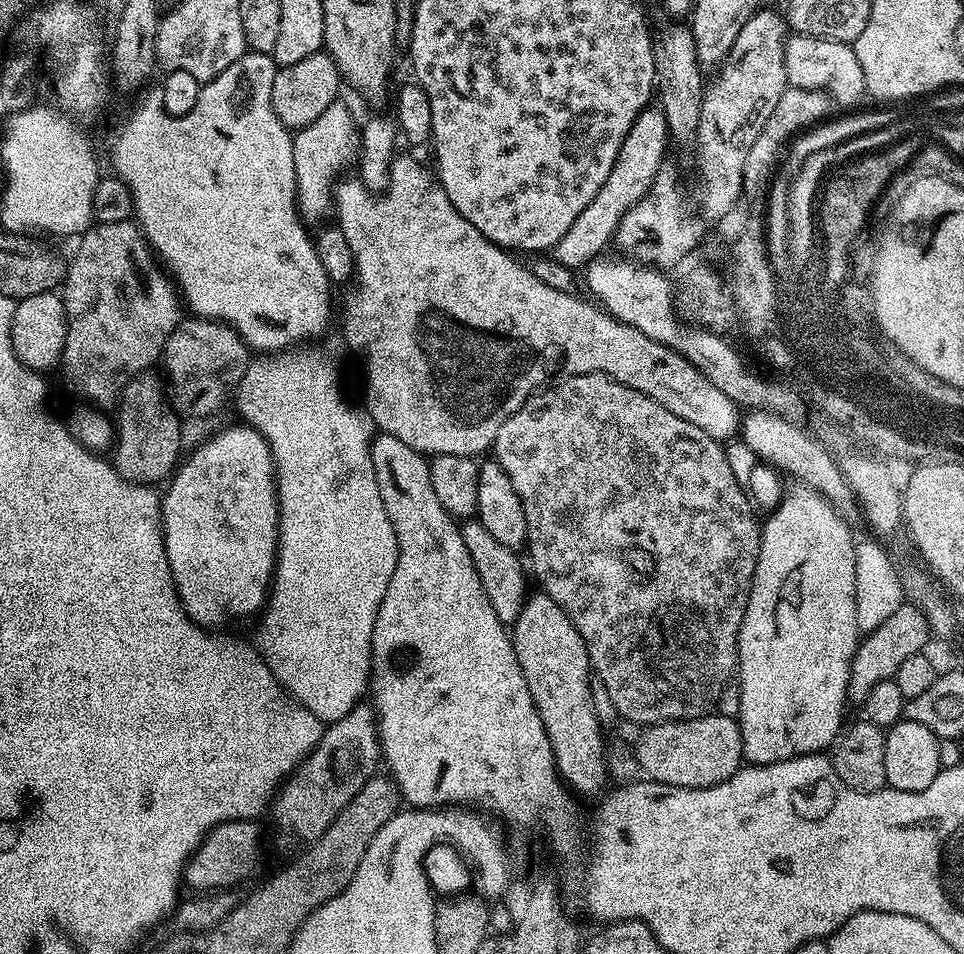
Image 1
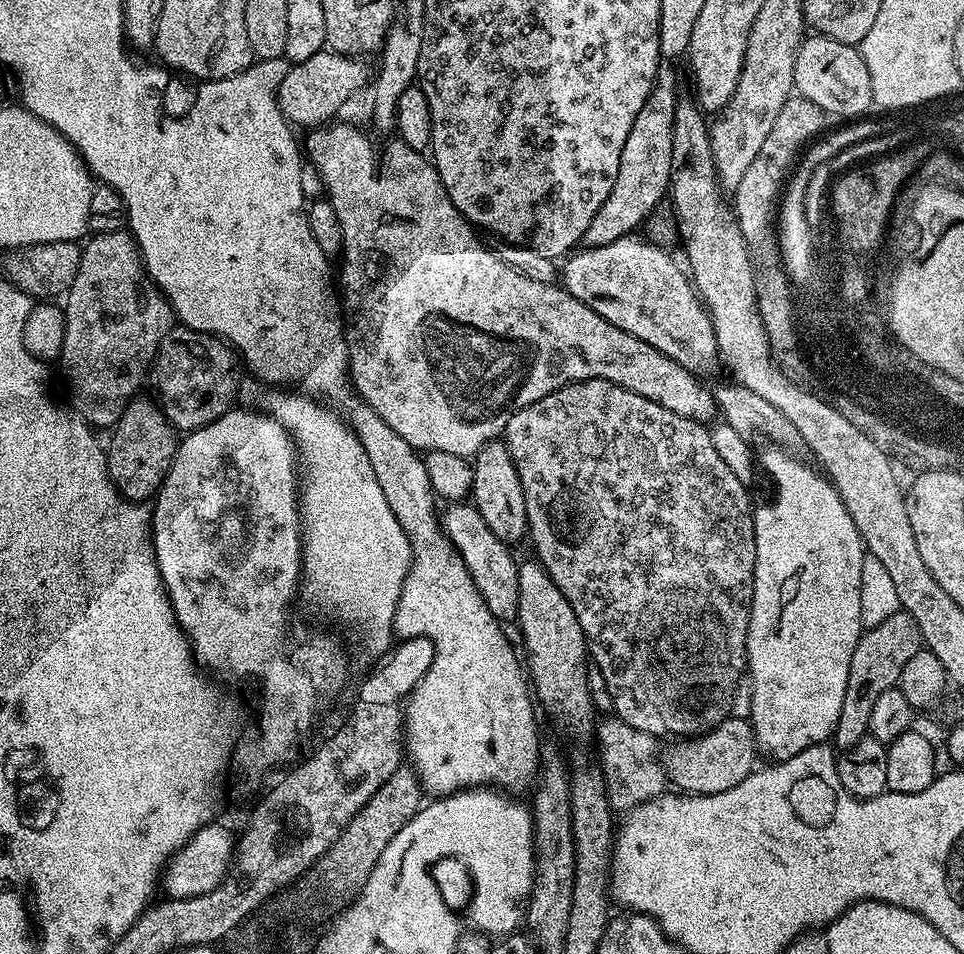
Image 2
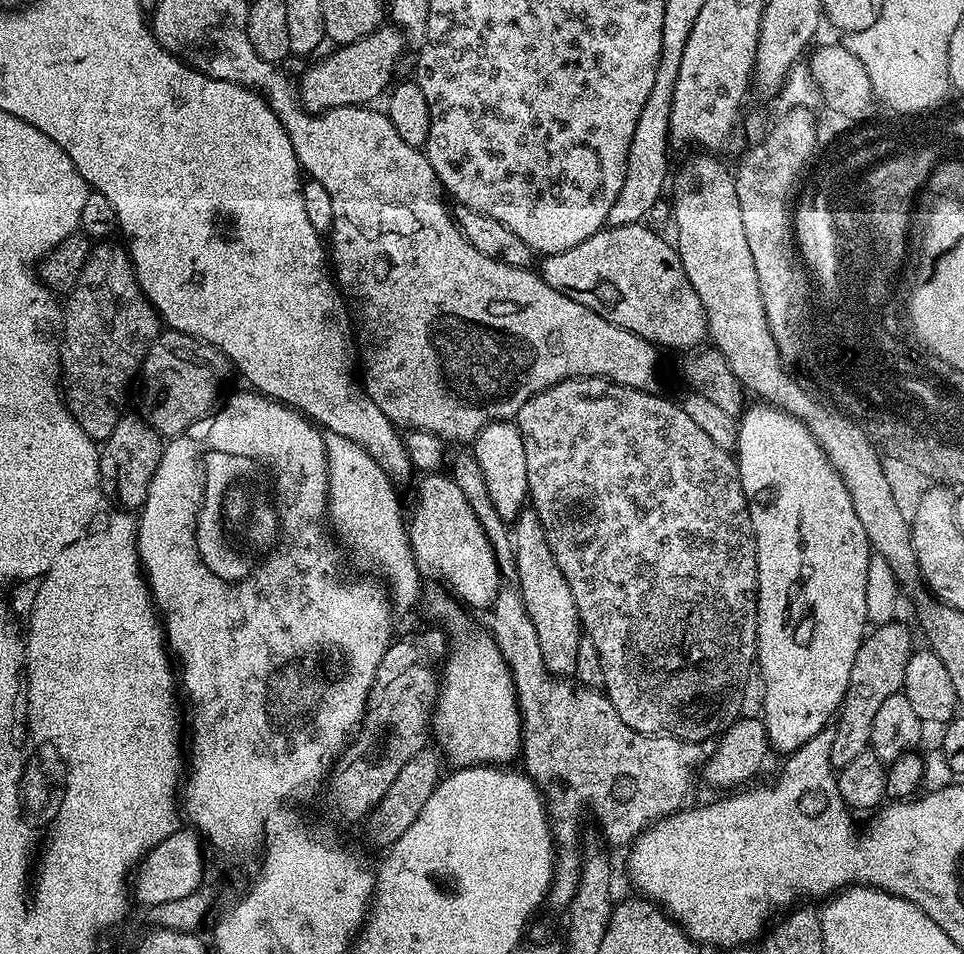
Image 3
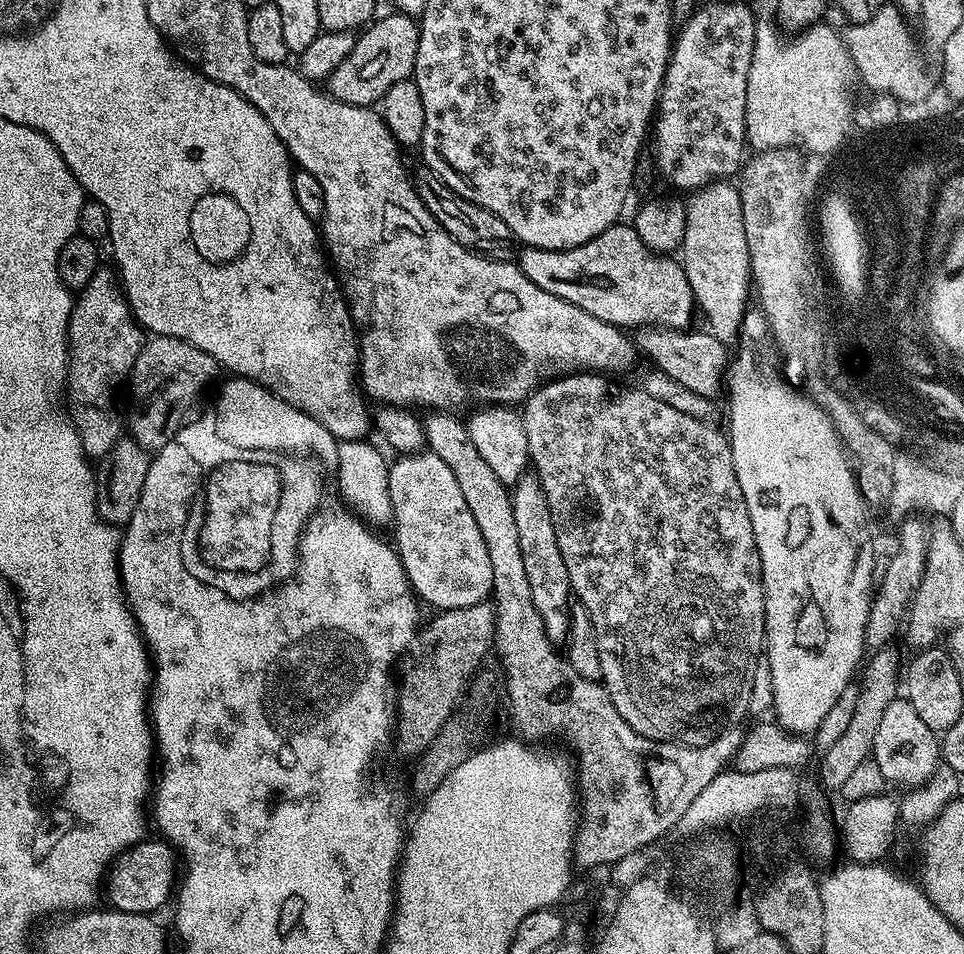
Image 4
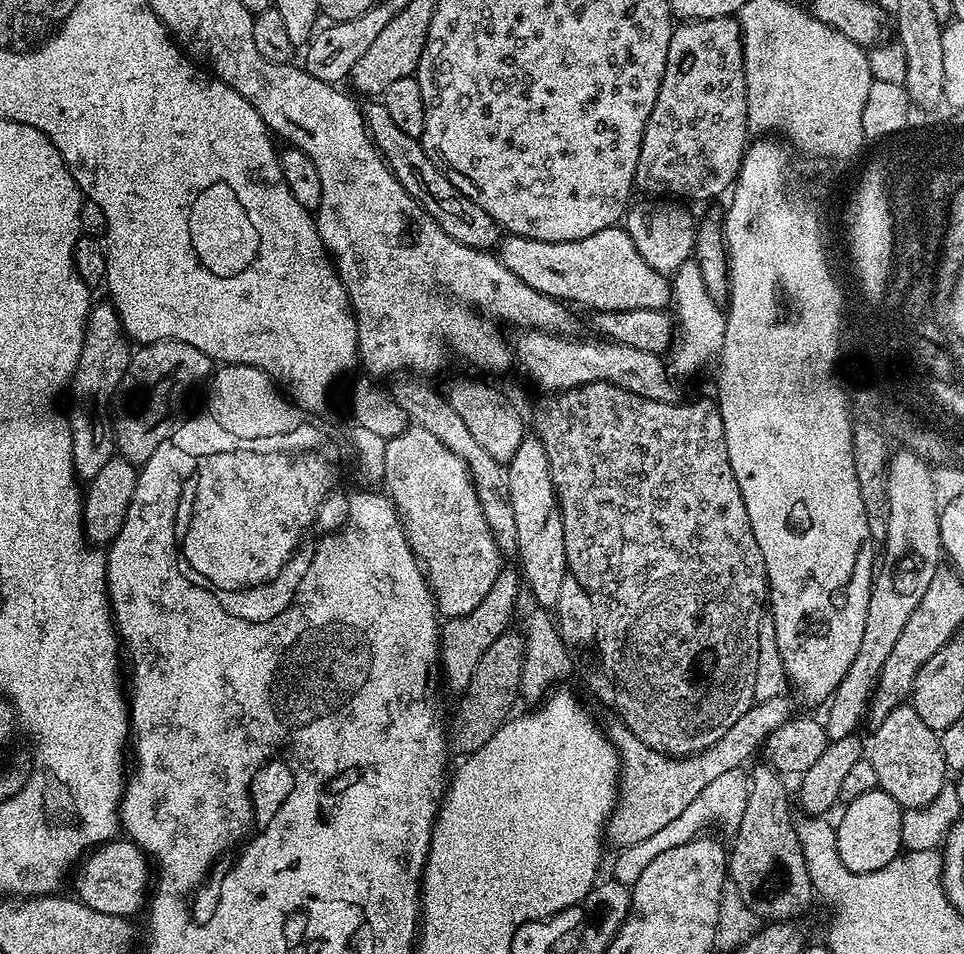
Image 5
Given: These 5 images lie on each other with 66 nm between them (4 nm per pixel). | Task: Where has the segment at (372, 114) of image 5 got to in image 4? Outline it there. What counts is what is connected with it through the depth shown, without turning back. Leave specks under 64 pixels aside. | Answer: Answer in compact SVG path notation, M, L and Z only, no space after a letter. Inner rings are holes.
M423 166L417 168L417 172L414 172L414 183L418 198L422 198L426 210L434 214L434 218L442 226L442 230L450 234L450 238L457 240L462 247L486 257L487 260L511 261L513 259L514 237L510 226L506 226L506 222L502 222L498 214L490 214L490 210L454 194L454 190L450 190L450 186L446 186L446 182L438 179L428 168Z

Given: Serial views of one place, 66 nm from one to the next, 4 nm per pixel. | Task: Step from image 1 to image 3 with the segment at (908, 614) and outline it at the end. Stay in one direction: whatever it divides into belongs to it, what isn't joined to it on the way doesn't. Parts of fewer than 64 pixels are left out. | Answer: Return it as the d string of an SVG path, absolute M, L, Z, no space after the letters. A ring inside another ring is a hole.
M900 623L875 625L858 646L858 654L854 654L854 666L850 666L848 689L834 722L836 733L830 746L830 762L833 769L842 769L854 762L858 754L869 751L870 730L874 726L874 717L878 715L882 702L886 702L890 694L902 689L903 675L906 673L914 645L911 630Z

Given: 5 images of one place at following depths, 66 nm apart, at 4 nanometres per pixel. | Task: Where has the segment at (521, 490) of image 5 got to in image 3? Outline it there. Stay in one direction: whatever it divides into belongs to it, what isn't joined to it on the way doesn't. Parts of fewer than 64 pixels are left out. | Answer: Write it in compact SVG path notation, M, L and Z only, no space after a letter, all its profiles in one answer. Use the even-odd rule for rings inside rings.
M521 512L514 521L511 534L512 543L516 546L514 583L520 589L526 614L530 614L530 622L534 622L534 630L538 630L538 646L542 646L542 658L557 677L571 677L582 639L580 615L578 606L574 606L574 594L570 594L570 586L562 570L558 570L558 562L554 562L554 554L550 554L550 542L546 542L546 530L542 530L542 522L536 512Z

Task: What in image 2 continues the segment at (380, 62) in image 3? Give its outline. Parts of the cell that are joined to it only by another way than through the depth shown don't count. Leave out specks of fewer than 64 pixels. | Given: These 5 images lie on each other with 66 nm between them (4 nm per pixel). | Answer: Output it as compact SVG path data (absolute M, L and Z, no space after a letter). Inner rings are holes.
M323 48L301 63L292 64L276 84L277 104L286 121L295 127L306 126L305 128L319 127L331 121L344 102L365 83L365 86L369 83L372 72L366 63L368 62L361 57L346 56Z

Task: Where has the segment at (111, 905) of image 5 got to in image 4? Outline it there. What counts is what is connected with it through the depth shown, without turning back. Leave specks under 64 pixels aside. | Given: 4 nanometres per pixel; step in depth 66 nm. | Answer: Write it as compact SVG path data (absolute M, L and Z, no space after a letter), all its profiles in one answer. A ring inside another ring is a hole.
M145 838L120 853L106 873L106 900L118 912L156 914L164 903L171 901L178 884L178 856L171 844L163 839Z

